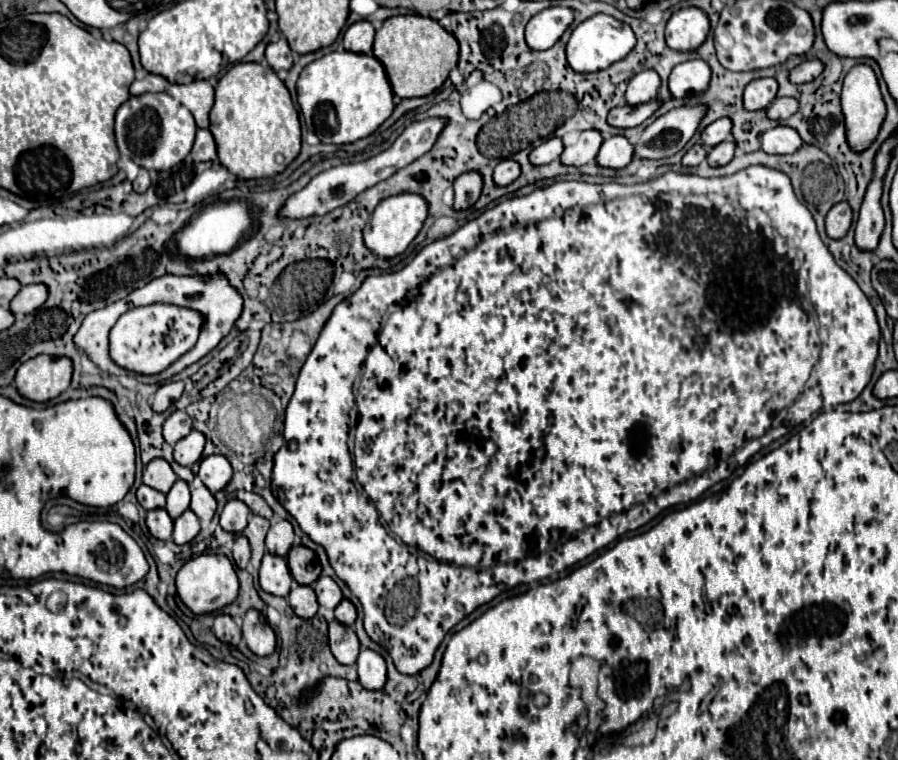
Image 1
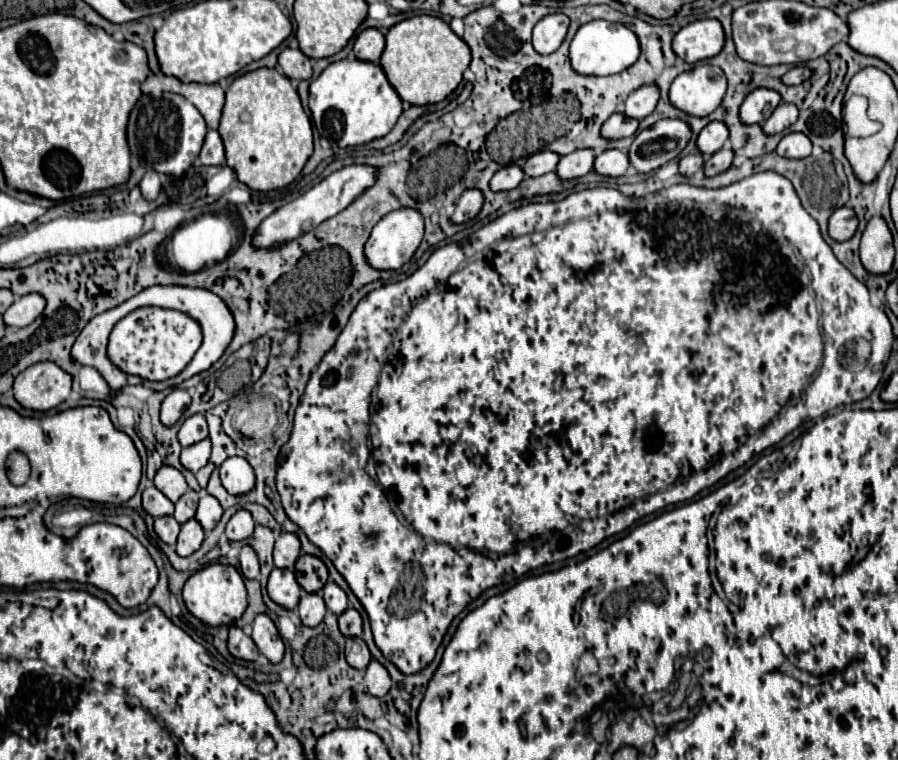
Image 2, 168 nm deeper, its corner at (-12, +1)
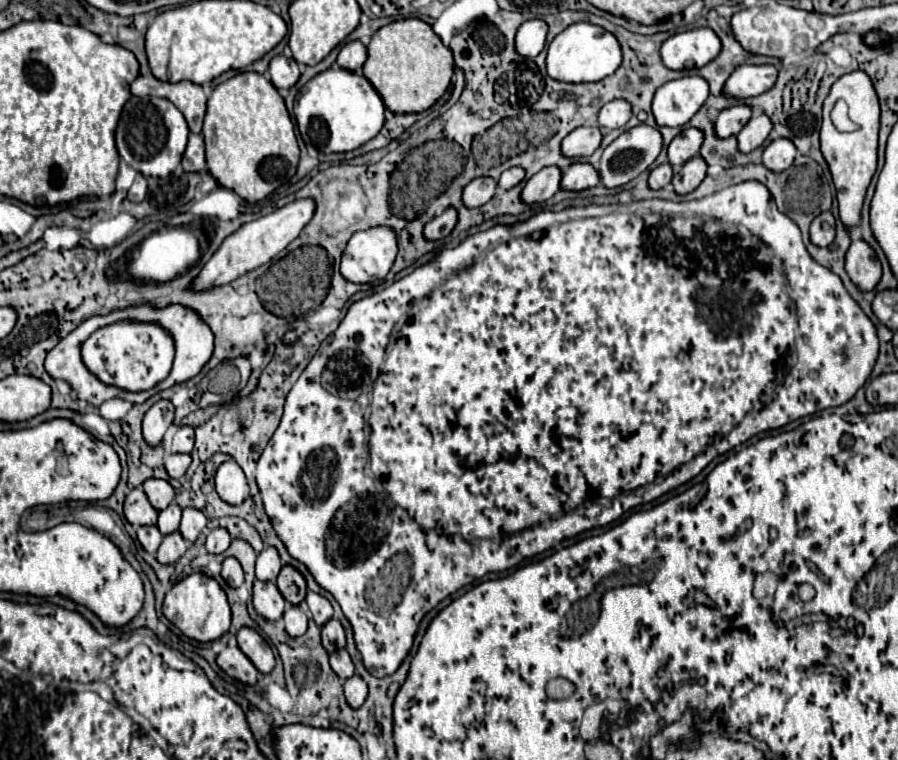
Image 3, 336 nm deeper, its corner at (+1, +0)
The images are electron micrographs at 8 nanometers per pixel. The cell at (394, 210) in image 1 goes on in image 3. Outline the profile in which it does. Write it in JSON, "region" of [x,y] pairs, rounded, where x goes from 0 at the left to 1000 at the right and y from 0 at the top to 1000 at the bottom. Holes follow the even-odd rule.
{"region":[[[420,297],[395,305],[380,339],[380,363],[393,374],[427,368],[442,337],[442,313],[435,300]]]}

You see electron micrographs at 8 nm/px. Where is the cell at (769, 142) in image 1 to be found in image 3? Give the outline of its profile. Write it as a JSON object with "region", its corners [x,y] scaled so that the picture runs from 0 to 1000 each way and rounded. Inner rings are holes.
{"region":[[[867,182],[867,184],[861,184],[852,200],[850,200],[850,216],[859,224],[859,226],[872,226],[876,224],[883,211],[885,211],[885,192],[883,187],[876,187],[874,182]]]}

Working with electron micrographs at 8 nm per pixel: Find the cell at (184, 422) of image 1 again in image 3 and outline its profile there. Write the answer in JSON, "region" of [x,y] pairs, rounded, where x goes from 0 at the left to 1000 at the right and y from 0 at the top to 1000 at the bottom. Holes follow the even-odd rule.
{"region":[[[199,561],[195,574],[193,574],[193,582],[190,582],[190,595],[193,597],[210,597],[215,592],[215,563],[213,561]]]}

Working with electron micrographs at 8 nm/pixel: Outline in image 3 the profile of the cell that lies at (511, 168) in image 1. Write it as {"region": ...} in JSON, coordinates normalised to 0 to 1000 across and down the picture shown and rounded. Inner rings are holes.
{"region":[[[529,234],[529,237],[524,237],[516,247],[516,255],[513,255],[516,268],[520,274],[533,274],[533,271],[538,271],[551,255],[551,245],[553,245],[553,239],[547,237],[547,234]]]}

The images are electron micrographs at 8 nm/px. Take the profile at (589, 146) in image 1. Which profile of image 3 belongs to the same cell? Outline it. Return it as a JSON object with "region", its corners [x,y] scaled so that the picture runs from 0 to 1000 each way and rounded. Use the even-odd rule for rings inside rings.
{"region":[[[609,218],[600,224],[596,232],[591,232],[580,250],[580,266],[585,268],[600,268],[611,263],[620,250],[625,239],[625,224],[618,218]]]}

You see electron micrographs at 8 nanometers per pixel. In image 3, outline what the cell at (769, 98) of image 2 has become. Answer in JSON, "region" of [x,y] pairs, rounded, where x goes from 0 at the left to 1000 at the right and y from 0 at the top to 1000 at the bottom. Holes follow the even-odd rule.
{"region":[[[830,137],[814,139],[814,142],[805,145],[794,163],[796,179],[798,182],[812,182],[812,179],[823,176],[823,171],[834,161],[834,155],[836,155],[836,142]]]}

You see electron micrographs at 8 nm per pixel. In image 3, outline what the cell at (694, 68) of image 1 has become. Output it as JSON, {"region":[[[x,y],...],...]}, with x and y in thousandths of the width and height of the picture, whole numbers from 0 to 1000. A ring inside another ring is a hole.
{"region":[[[763,100],[738,111],[727,129],[732,166],[763,166],[787,132],[790,113],[778,100]]]}

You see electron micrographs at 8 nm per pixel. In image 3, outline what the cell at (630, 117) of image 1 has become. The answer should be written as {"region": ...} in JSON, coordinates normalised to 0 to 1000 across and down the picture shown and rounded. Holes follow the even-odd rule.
{"region":[[[647,166],[636,171],[625,187],[625,203],[631,208],[658,205],[669,189],[669,174],[665,166]]]}

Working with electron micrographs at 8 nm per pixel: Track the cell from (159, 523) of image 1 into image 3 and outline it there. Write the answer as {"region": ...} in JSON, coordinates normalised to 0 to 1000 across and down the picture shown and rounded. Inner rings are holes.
{"region":[[[155,692],[153,695],[153,711],[161,721],[161,726],[166,726],[166,729],[173,732],[173,726],[175,726],[182,705],[179,705],[179,700],[177,700],[175,692]]]}

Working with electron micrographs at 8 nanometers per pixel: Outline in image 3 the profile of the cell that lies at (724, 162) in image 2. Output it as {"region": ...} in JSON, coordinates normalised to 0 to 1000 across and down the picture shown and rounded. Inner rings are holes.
{"region":[[[772,205],[772,208],[769,208],[767,213],[763,213],[761,221],[749,232],[747,242],[749,242],[752,253],[761,258],[761,255],[772,253],[772,250],[783,239],[785,229],[787,229],[787,216],[783,213],[783,208]]]}

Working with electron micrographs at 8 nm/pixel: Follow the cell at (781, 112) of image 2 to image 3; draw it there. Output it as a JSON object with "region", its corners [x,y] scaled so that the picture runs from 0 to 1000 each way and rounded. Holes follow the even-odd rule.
{"region":[[[841,150],[827,166],[827,171],[821,176],[821,195],[823,195],[823,200],[827,200],[827,203],[839,200],[841,195],[845,195],[852,187],[856,174],[859,174],[859,158],[852,150]]]}

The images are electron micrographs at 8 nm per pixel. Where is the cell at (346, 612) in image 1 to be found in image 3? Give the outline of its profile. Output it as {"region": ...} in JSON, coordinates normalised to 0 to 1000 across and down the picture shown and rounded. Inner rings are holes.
{"region":[[[366,816],[360,826],[357,826],[357,842],[360,842],[360,853],[369,861],[375,855],[384,853],[384,829],[380,824],[378,816]]]}

